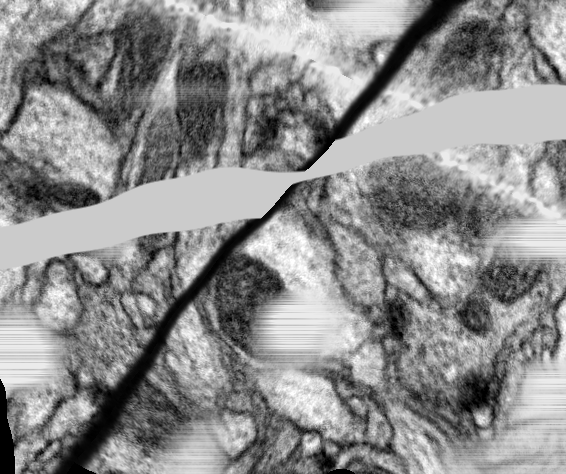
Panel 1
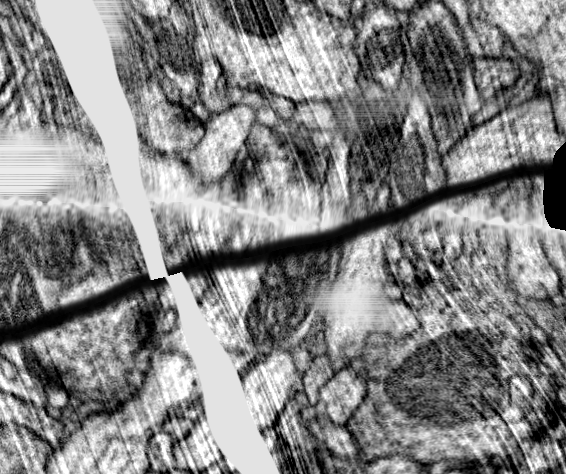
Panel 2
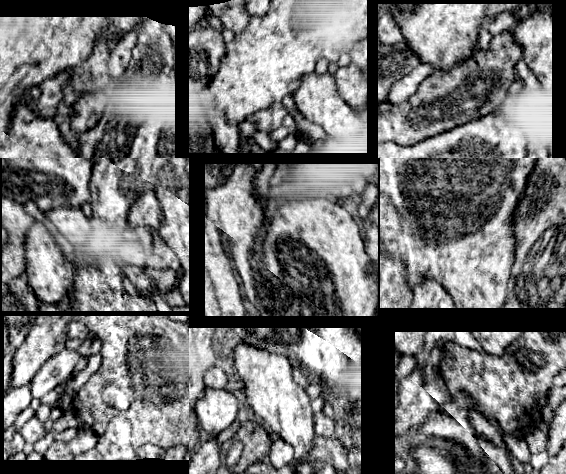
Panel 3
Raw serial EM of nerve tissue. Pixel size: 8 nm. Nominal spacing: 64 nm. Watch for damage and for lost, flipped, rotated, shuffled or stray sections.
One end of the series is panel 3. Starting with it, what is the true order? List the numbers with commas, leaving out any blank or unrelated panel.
3, 1, 2

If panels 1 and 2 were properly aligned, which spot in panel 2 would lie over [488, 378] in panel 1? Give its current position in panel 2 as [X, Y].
[43, 363]

